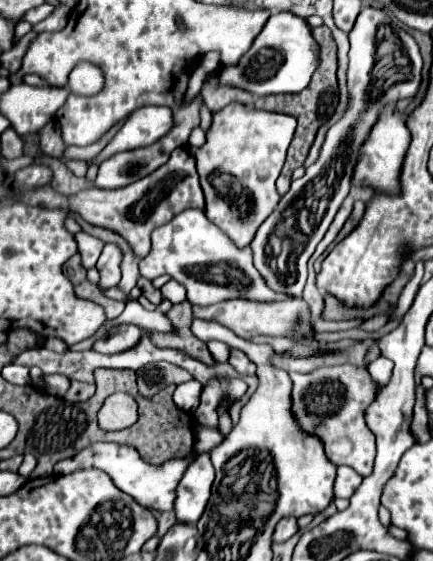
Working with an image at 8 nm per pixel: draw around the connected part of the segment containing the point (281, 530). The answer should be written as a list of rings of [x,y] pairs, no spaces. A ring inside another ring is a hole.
[[[285,517],[285,519],[281,519],[281,523],[277,523],[273,539],[275,539],[275,543],[283,543],[283,541],[291,539],[297,531],[299,531],[297,517]]]

